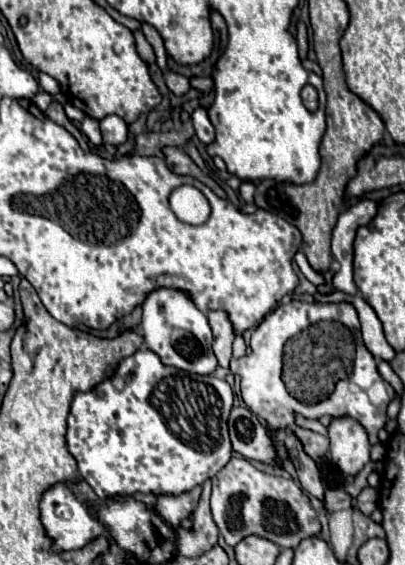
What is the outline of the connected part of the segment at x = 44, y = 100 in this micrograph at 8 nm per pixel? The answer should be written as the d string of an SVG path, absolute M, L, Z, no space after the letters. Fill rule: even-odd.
M40 91L40 93L34 95L34 103L36 103L42 111L46 111L46 107L50 105L52 99L58 99L60 103L64 103L64 97L62 97L62 95L48 95L48 93L44 93L44 91Z

